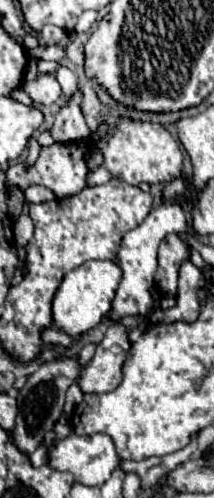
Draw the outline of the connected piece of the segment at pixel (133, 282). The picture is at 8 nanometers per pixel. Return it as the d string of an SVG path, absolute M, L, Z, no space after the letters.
M164 202L156 206L138 228L124 234L116 256L118 266L122 268L122 280L112 300L112 310L106 314L106 318L120 320L124 316L134 316L134 314L140 314L140 317L147 316L154 304L150 296L150 288L154 284L154 272L158 267L158 244L164 240L168 232L184 232L184 230L186 230L186 216L182 206L176 202Z

